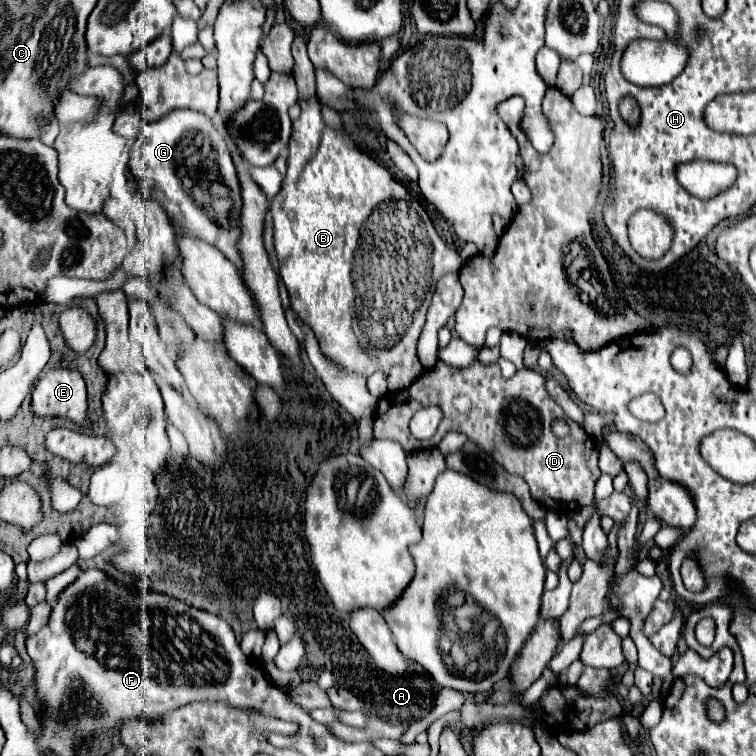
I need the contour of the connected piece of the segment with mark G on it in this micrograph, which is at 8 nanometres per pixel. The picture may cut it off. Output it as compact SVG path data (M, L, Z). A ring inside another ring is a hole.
M173 110L157 122L145 122L139 140L132 148L129 169L136 179L137 188L143 190L145 198L153 198L165 208L175 228L179 228L183 234L193 234L215 244L233 264L237 264L237 268L241 268L241 256L235 252L241 210L237 172L231 160L229 146L219 128L213 126L213 120L209 116L195 110Z

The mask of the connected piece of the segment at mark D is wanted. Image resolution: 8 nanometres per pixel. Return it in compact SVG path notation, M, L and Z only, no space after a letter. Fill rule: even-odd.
M437 360L437 364L431 370L425 370L409 388L387 392L379 400L375 414L375 438L395 440L405 452L411 452L417 448L437 446L449 430L463 432L469 440L475 440L475 444L487 450L487 454L491 454L493 460L507 472L521 476L529 484L533 500L547 506L565 506L569 502L575 502L577 506L591 506L593 486L601 476L597 466L597 442L573 420L567 420L571 434L567 438L557 438L551 432L551 422L555 418L567 420L563 408L549 396L545 376L535 370L523 368L507 380L501 376L499 364L473 362L465 368L455 368ZM427 406L439 406L443 412L443 420L435 436L429 440L405 438L413 414Z

